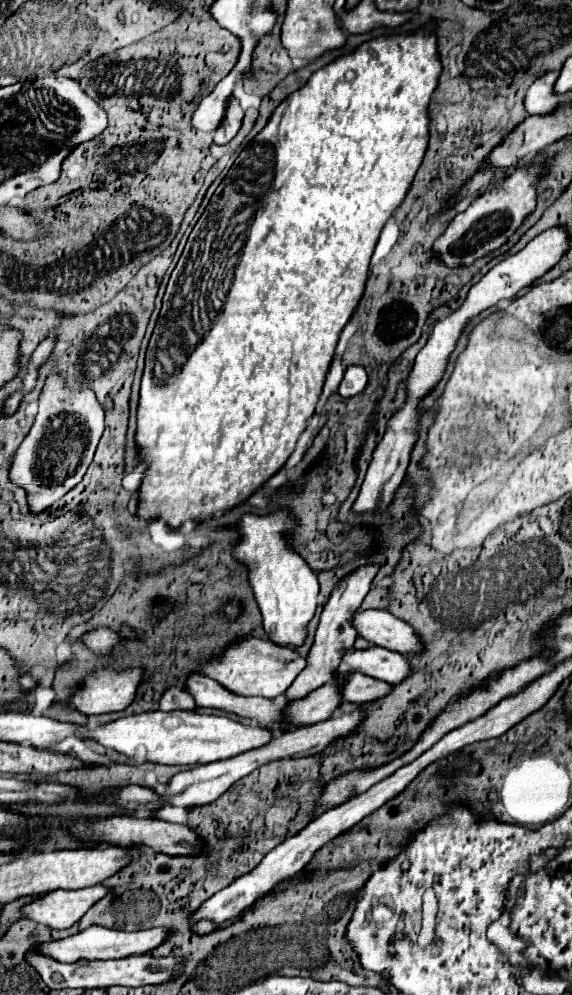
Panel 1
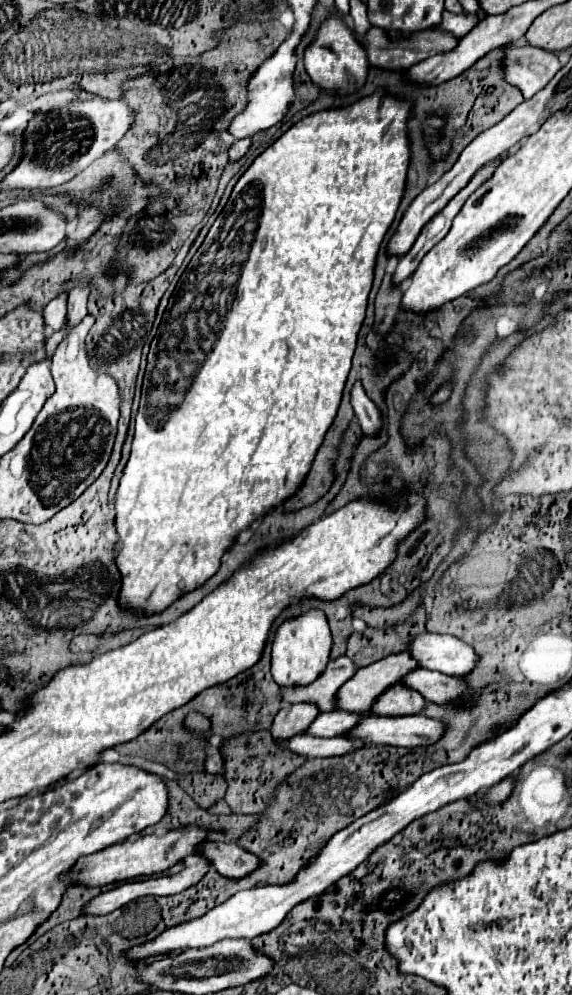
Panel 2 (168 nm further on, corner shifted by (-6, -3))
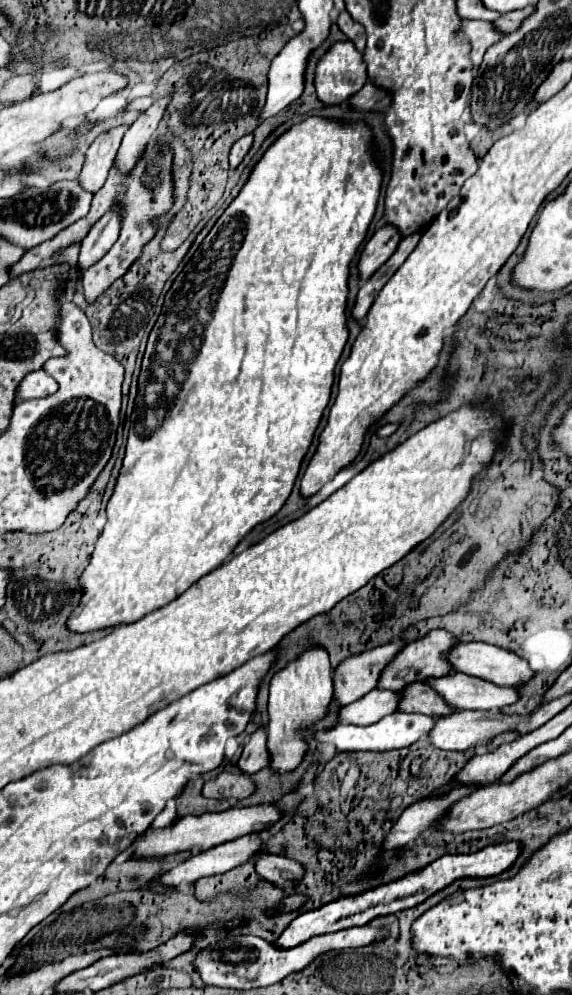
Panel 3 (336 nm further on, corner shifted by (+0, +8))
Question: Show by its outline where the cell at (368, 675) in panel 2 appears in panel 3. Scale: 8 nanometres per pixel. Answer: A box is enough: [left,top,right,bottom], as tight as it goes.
[378,630,460,692]

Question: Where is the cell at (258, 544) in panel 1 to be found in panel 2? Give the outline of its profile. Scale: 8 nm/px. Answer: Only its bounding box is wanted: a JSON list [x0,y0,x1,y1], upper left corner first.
[272,609,330,685]

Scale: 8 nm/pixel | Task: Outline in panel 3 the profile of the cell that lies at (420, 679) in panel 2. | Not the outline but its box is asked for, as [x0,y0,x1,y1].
[428,672,520,710]

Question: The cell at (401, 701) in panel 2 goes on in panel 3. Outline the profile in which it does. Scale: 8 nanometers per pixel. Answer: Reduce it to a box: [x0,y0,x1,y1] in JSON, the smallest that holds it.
[400,682,456,716]

